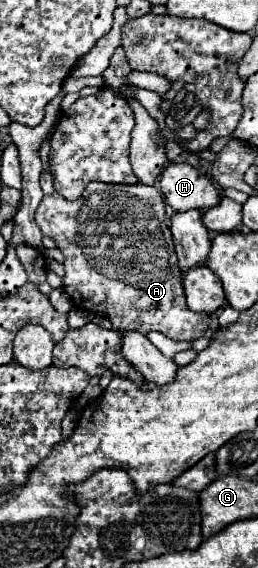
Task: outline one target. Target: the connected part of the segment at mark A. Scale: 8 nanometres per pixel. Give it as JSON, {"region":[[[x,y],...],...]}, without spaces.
{"region":[[[92,181],[86,189],[84,189],[84,195],[78,197],[76,201],[68,201],[64,197],[60,197],[60,193],[52,193],[52,195],[44,195],[42,203],[38,205],[36,209],[36,225],[40,227],[40,231],[44,235],[48,235],[50,239],[56,241],[56,247],[62,249],[62,253],[66,255],[66,261],[64,261],[64,267],[66,271],[72,271],[76,267],[76,275],[64,275],[62,277],[62,289],[70,295],[70,299],[74,301],[76,309],[84,309],[84,311],[90,311],[90,313],[96,313],[96,315],[106,315],[110,321],[112,321],[112,329],[118,331],[118,329],[136,329],[140,331],[142,335],[146,335],[148,331],[160,331],[164,333],[166,337],[174,339],[174,341],[192,341],[192,339],[198,339],[202,337],[202,333],[206,331],[208,327],[208,313],[192,313],[192,309],[188,309],[186,305],[186,295],[184,295],[184,289],[182,289],[182,281],[180,281],[180,267],[178,267],[178,257],[174,253],[174,243],[172,243],[172,235],[170,235],[170,229],[166,225],[166,209],[164,209],[164,201],[162,201],[162,195],[156,187],[148,187],[148,185],[112,185],[112,183],[100,183],[100,181]]]}

